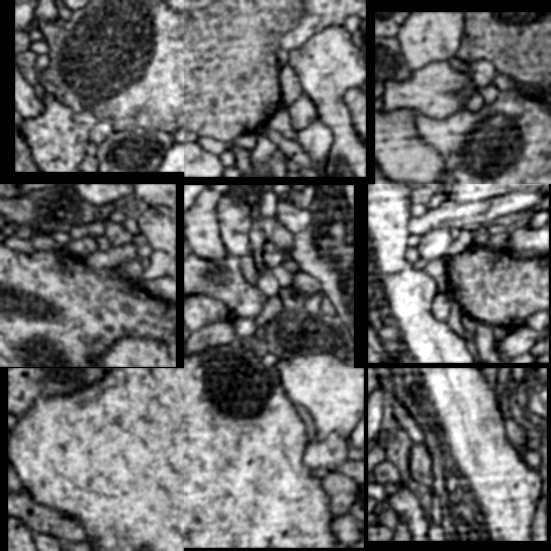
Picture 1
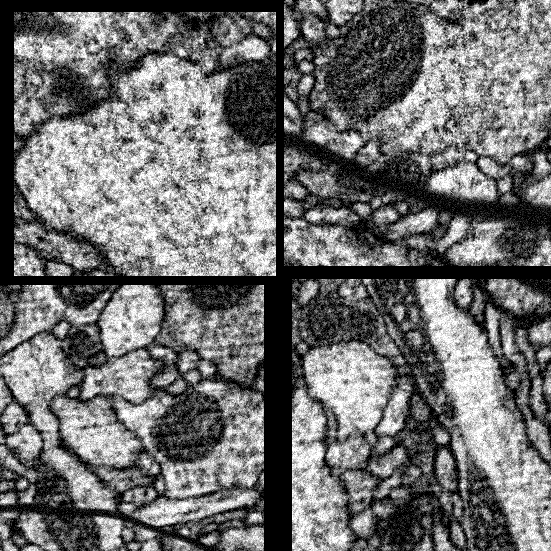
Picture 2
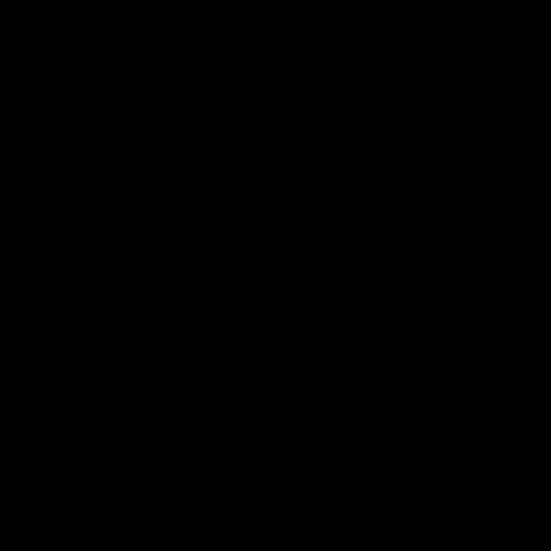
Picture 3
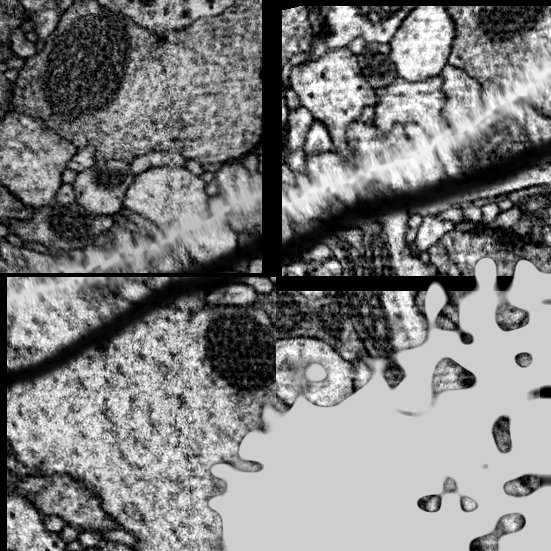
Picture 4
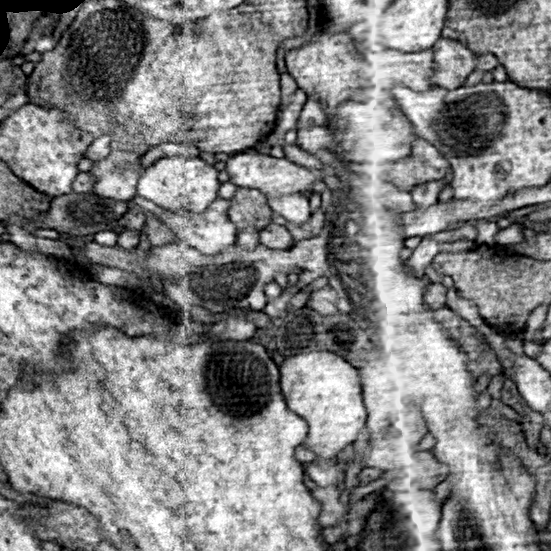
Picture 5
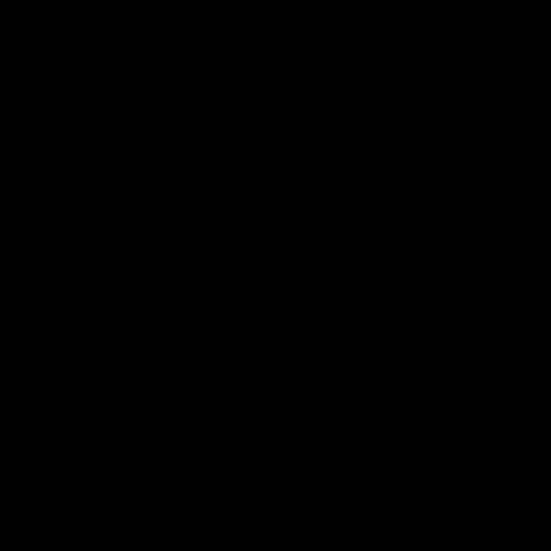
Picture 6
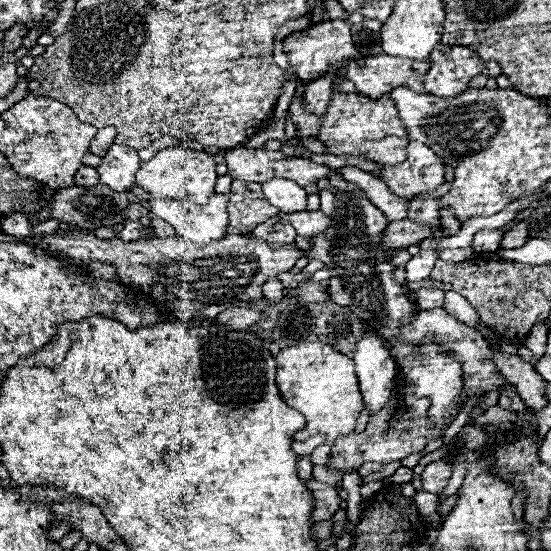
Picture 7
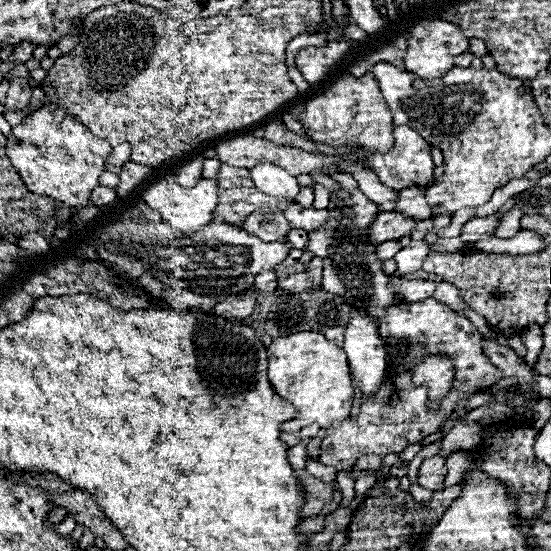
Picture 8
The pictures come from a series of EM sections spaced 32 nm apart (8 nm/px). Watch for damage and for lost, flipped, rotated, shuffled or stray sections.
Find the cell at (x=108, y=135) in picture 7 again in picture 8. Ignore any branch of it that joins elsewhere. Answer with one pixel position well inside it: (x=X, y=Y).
(x=121, y=154)

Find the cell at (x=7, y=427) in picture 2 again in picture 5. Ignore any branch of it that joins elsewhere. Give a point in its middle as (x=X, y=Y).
(x=315, y=113)

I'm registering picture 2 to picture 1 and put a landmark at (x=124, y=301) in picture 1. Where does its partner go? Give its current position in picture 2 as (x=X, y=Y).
(x=151, y=20)

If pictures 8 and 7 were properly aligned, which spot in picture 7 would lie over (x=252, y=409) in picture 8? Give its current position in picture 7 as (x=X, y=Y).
(x=259, y=417)

